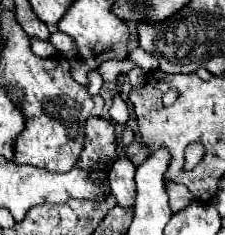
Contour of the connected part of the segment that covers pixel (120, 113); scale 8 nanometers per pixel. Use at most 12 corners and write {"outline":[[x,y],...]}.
{"outline":[[120,95],[113,98],[109,108],[111,120],[127,124],[129,110]]}

